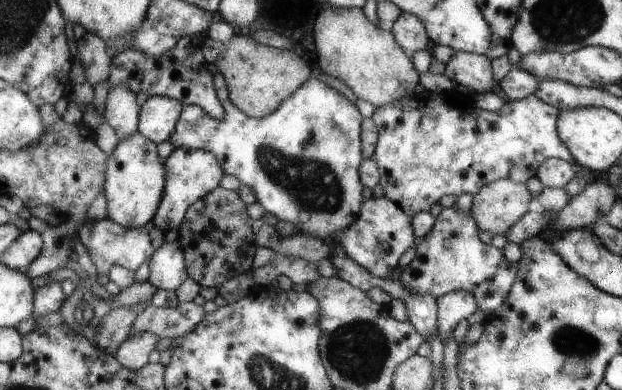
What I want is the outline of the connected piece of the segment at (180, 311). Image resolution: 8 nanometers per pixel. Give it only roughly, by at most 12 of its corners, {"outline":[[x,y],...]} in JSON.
{"outline":[[195,302],[177,307],[149,305],[135,318],[130,335],[180,338],[205,311]]}

